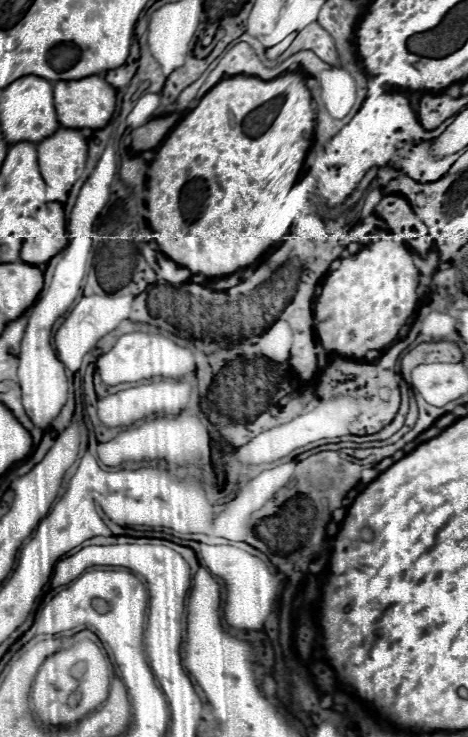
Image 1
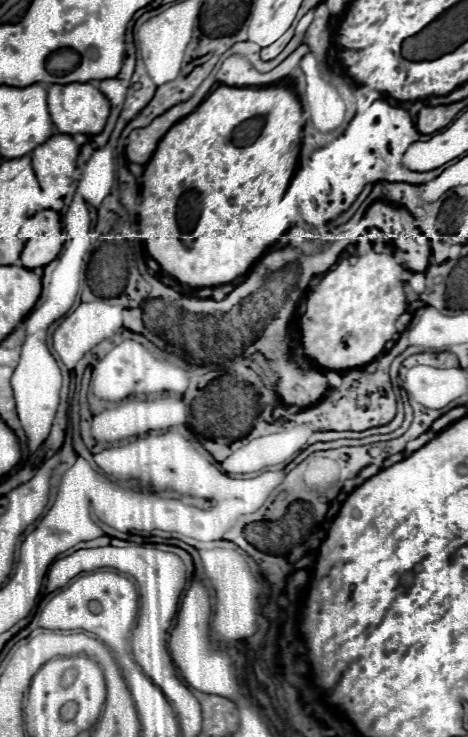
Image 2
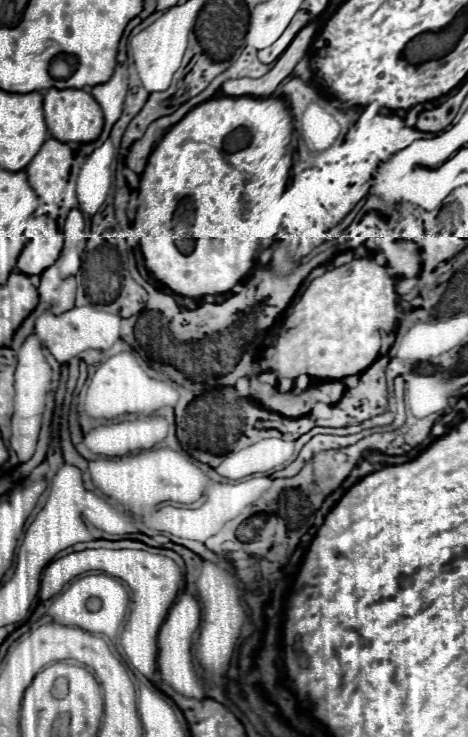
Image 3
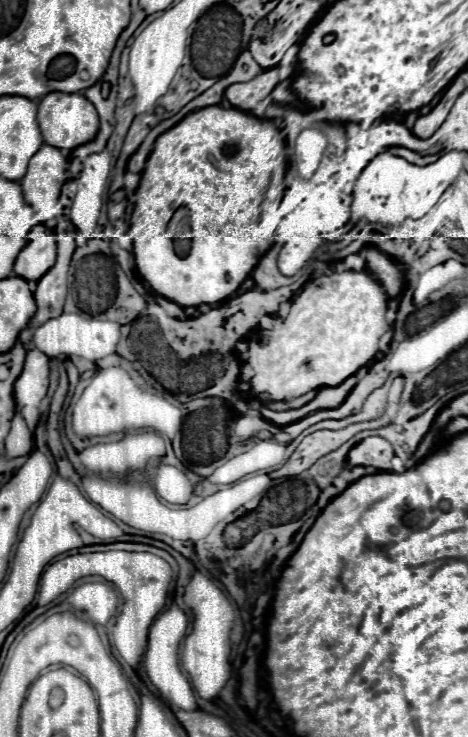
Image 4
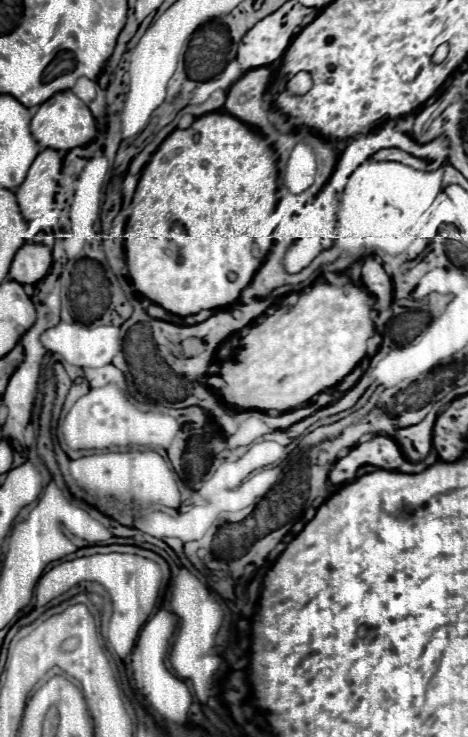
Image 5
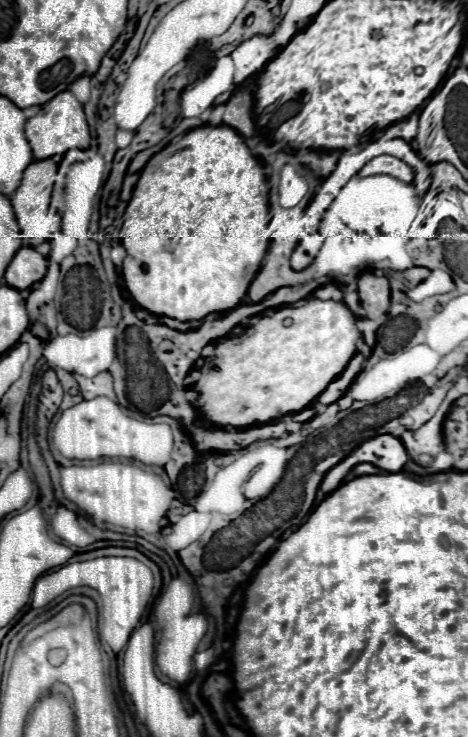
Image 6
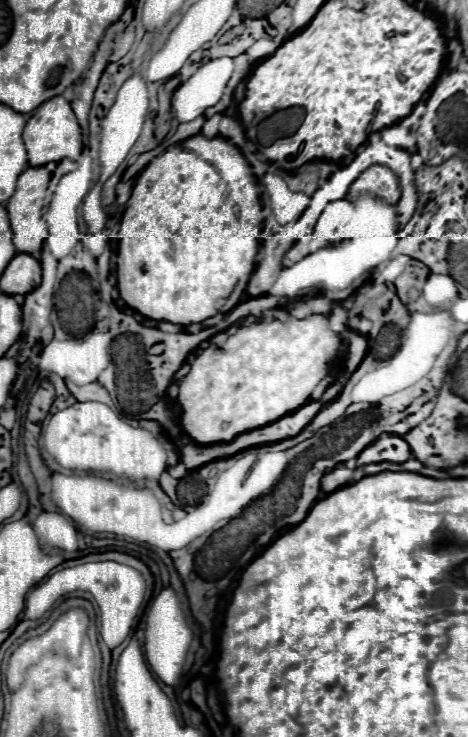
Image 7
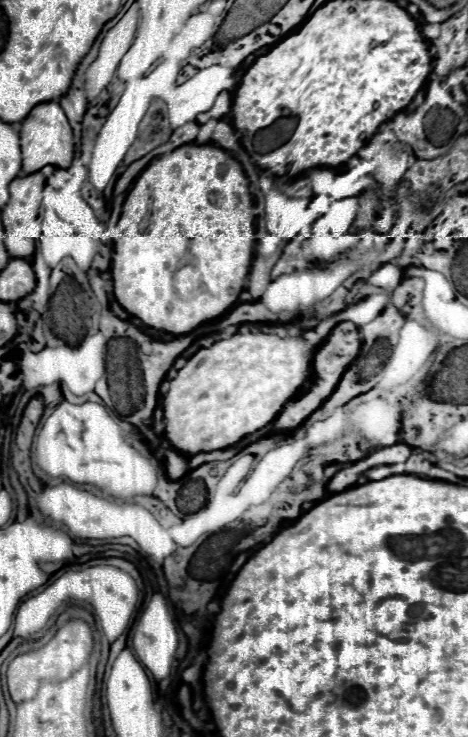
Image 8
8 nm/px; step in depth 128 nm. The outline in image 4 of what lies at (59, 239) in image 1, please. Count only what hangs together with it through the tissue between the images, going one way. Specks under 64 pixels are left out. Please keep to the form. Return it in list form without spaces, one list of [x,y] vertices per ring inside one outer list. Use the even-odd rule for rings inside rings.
[[[50,232],[32,240],[16,258],[14,274],[24,280],[40,280],[56,262],[56,242]]]

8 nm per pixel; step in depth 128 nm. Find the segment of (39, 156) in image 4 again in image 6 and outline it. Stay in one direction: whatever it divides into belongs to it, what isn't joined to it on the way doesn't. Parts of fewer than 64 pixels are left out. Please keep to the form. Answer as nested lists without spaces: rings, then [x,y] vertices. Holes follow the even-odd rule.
[[[52,158],[32,162],[24,170],[24,176],[22,176],[18,190],[10,196],[18,226],[24,232],[24,246],[30,246],[30,242],[32,242],[26,238],[26,230],[34,222],[44,218],[44,214],[48,212],[56,168],[58,166]]]

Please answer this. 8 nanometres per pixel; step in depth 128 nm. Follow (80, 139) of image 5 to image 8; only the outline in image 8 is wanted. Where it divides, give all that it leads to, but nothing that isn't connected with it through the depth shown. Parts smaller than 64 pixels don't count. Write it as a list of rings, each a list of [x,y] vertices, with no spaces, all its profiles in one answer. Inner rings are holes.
[[[44,102],[30,110],[30,114],[22,120],[20,148],[22,148],[22,172],[24,174],[32,174],[48,164],[58,166],[58,168],[70,166],[72,156],[74,156],[72,128],[58,102]]]

